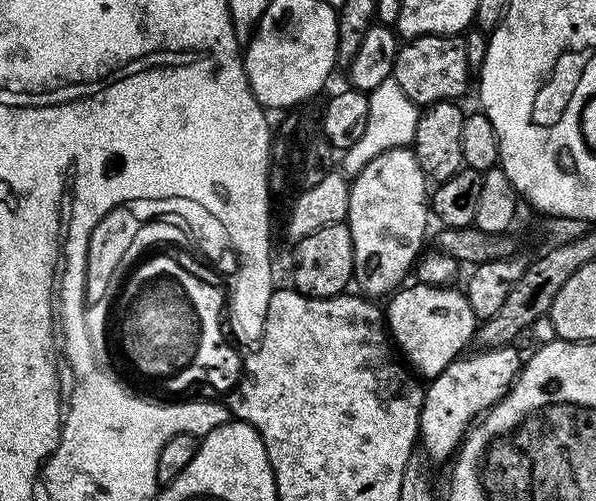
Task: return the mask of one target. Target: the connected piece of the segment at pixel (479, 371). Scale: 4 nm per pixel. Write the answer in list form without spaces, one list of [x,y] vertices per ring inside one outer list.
[[[513,346],[486,348],[474,351],[474,356],[462,355],[453,360],[443,374],[428,381],[421,407],[419,444],[430,461],[452,461],[466,432],[478,417],[508,394],[509,387],[517,380],[523,367],[523,356],[515,349]]]

